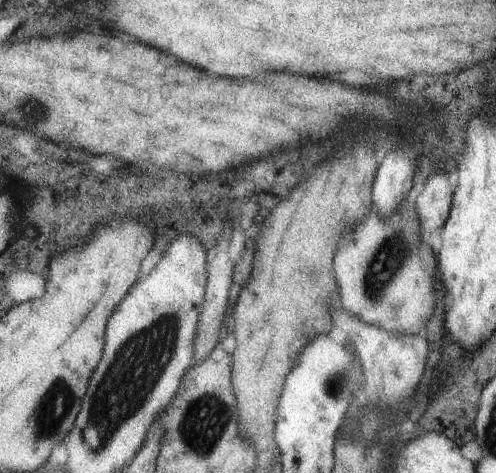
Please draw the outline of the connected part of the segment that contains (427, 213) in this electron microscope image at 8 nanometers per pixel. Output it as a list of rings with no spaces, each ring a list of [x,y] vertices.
[[[445,174],[428,176],[422,191],[414,201],[415,214],[419,220],[420,248],[427,242],[429,234],[447,220],[451,199],[451,188],[447,184]]]

